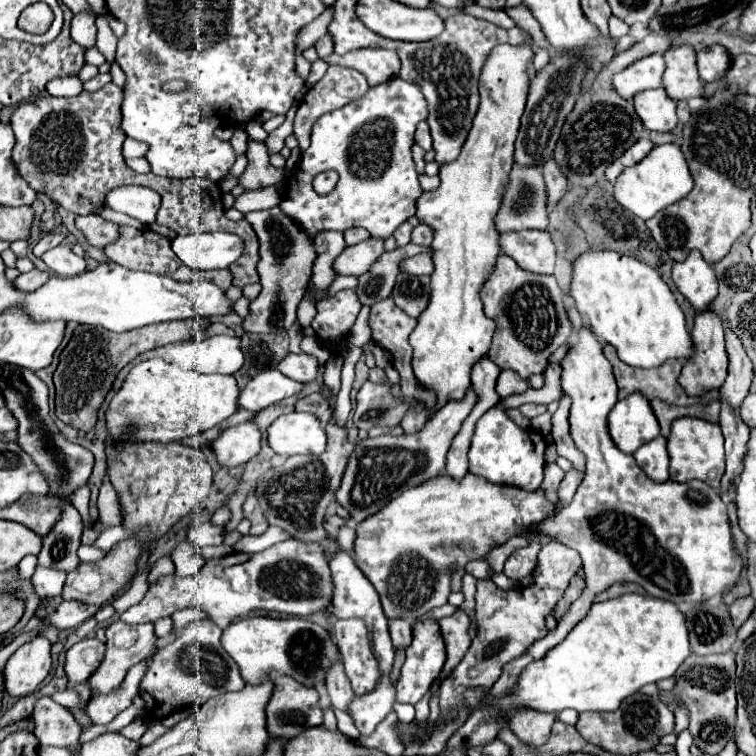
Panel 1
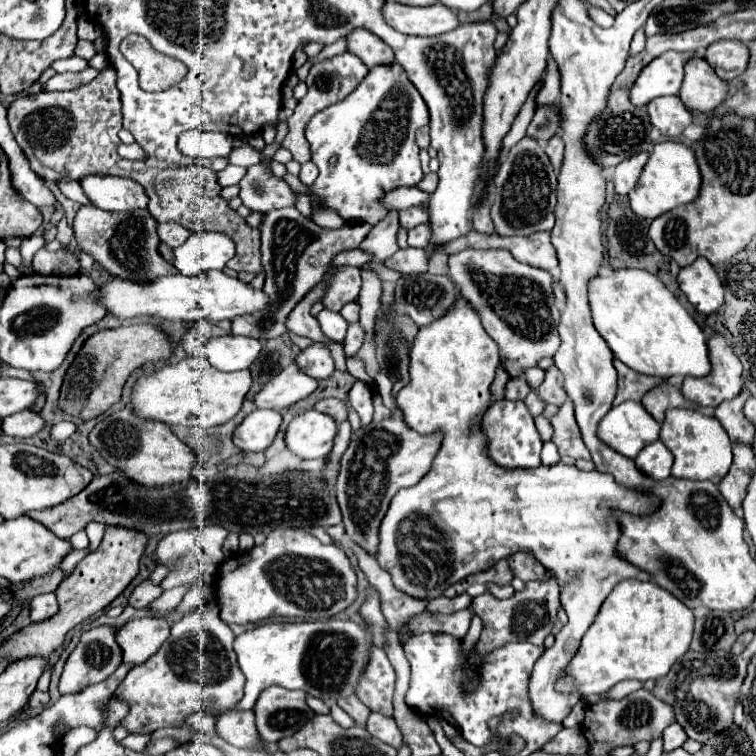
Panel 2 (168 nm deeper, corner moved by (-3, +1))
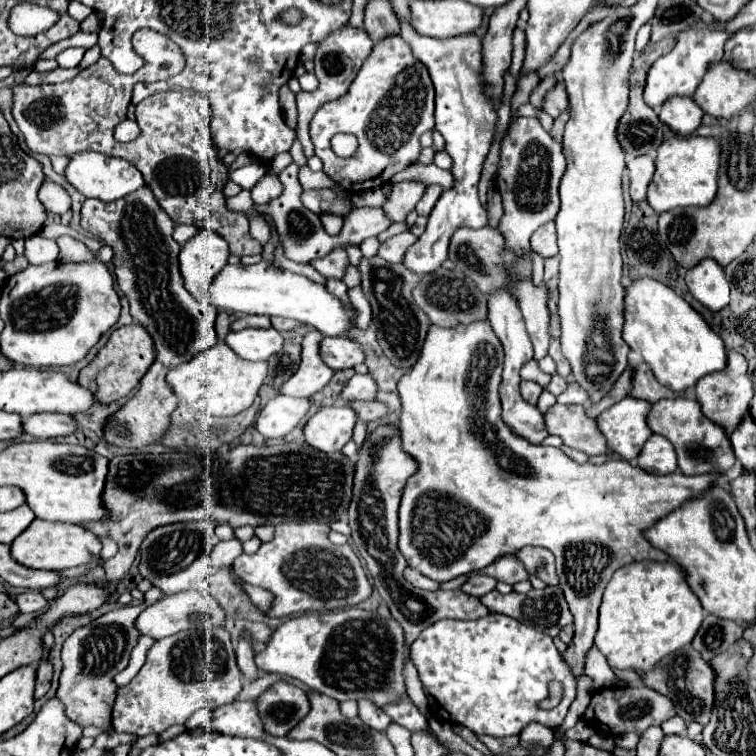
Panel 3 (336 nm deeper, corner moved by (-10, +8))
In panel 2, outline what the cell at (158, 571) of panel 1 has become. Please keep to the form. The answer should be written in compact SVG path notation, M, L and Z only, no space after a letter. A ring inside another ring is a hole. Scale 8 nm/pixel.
M141 582L129 596L129 606L133 608L147 608L155 598L161 596L161 586L149 584L149 582Z

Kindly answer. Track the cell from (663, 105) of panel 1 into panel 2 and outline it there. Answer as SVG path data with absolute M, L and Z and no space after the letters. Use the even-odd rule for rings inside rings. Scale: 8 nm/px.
M661 96L651 100L647 104L647 112L651 124L671 138L677 138L693 122L691 112L677 96Z

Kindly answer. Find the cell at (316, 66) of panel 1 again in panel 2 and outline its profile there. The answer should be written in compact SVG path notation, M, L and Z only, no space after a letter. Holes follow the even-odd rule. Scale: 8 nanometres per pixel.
M340 38L335 43L325 46L323 50L318 54L318 59L323 61L332 58L333 56L342 54L346 51L346 43L346 38Z

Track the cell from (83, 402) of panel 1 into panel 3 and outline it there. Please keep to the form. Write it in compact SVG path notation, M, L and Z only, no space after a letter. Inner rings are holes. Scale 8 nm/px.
M130 323L116 329L98 355L80 371L78 383L88 389L98 403L114 403L136 389L156 359L156 347L150 333L140 323Z

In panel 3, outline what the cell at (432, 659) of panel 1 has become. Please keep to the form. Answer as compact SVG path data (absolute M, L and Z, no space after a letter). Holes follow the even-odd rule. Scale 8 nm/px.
M490 613L476 621L438 621L424 629L420 637L412 645L412 659L420 673L420 681L424 685L426 699L430 701L432 715L436 719L444 719L448 723L460 723L474 731L476 735L492 735L492 737L512 737L520 735L522 729L530 723L542 723L548 729L558 729L564 723L564 717L576 697L576 681L562 663L560 653L552 641L552 637L518 623L512 617ZM558 681L562 685L562 699L556 707L542 711L536 705L550 697L548 685Z

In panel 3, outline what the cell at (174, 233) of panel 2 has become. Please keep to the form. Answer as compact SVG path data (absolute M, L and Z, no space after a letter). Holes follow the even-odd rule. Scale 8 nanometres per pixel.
M176 225L176 229L174 229L174 239L176 239L180 245L184 245L196 231L198 231L198 229L196 229L194 225Z

